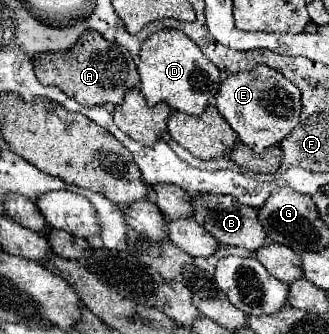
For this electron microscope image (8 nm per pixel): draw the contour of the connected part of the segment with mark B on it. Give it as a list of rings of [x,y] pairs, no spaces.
[[[193,195],[193,221],[205,227],[219,245],[235,245],[245,247],[249,251],[257,251],[265,243],[265,231],[257,221],[257,211],[249,205],[237,203],[231,195]]]

